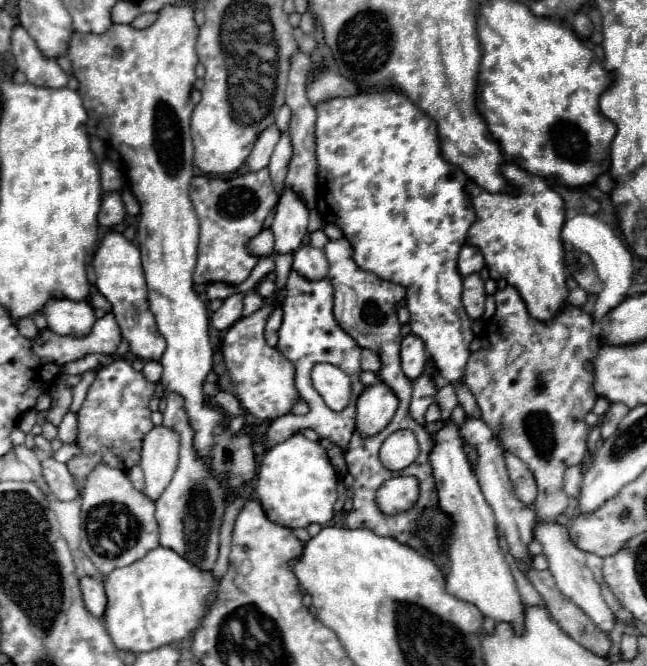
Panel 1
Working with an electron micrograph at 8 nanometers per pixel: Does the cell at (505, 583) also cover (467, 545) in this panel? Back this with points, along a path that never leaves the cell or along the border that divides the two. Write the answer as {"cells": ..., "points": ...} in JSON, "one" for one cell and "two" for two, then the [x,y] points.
{"cells":"one","points":[[498,581]]}

